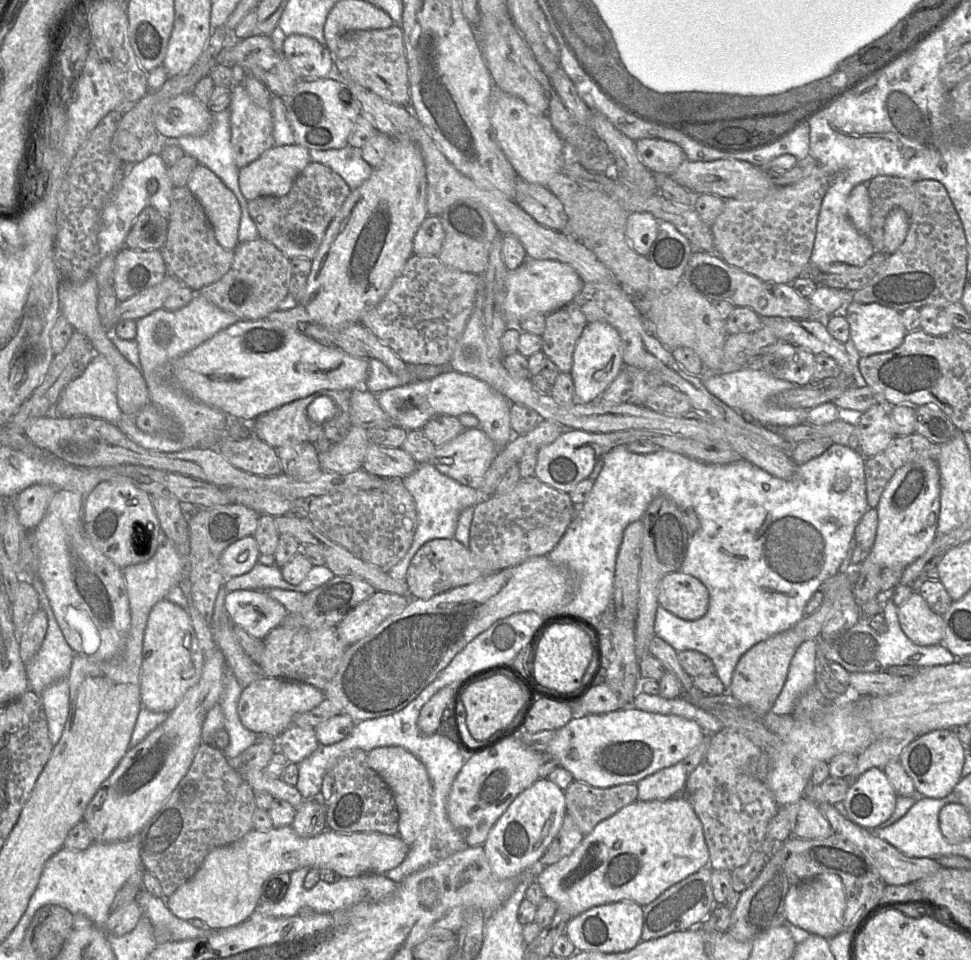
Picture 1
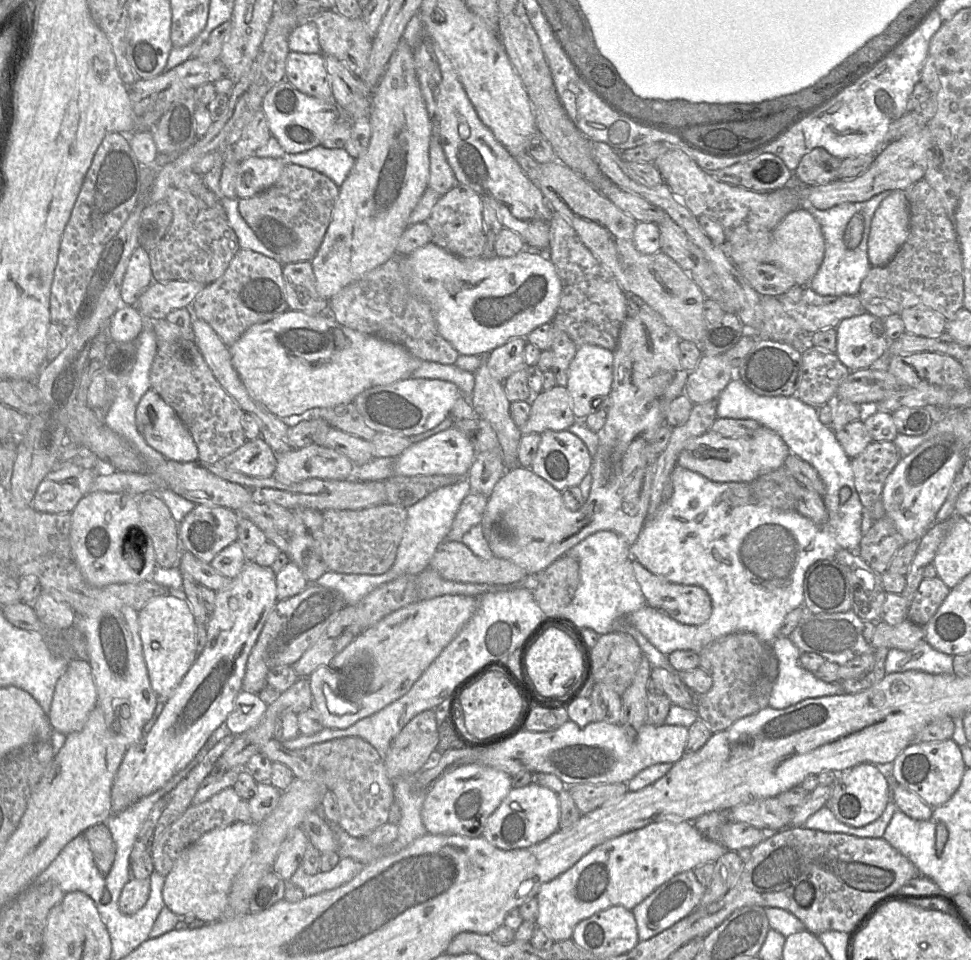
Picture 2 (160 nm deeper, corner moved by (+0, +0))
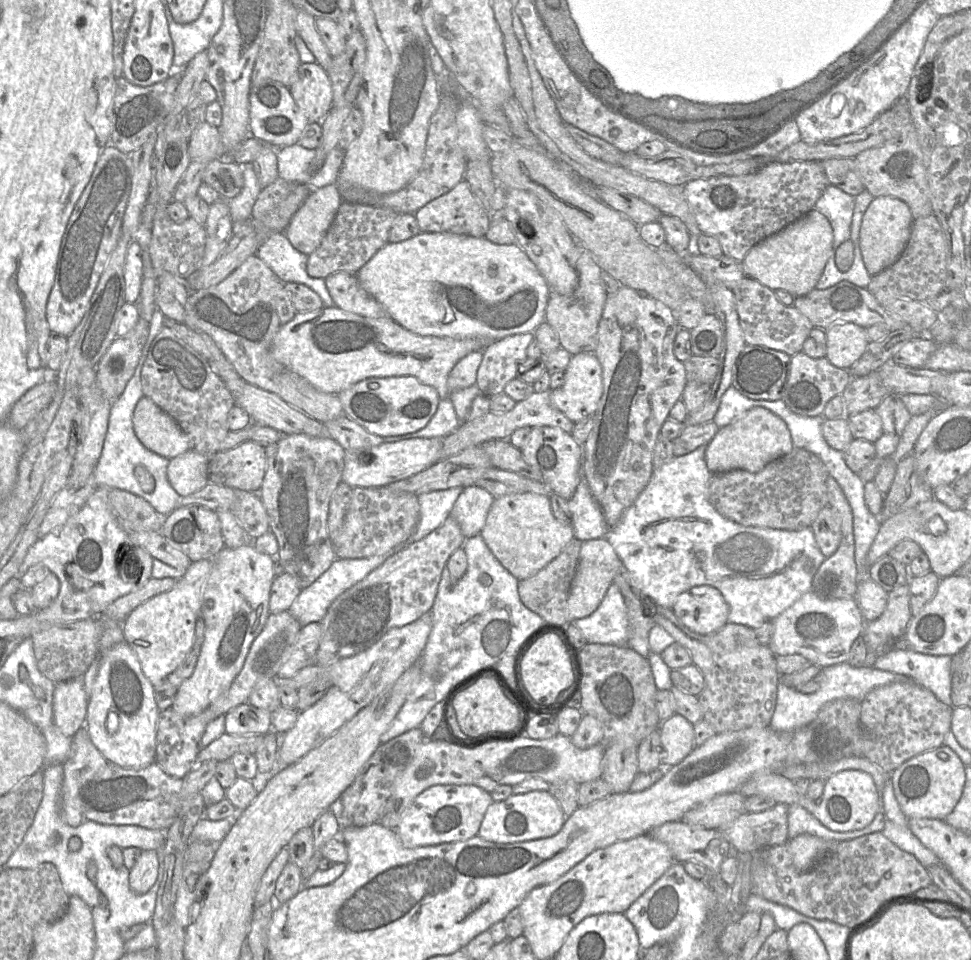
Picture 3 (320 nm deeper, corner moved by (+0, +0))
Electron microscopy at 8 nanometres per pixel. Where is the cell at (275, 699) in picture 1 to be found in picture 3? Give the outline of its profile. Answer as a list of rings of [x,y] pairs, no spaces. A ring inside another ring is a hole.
[[[242,703],[225,714],[225,732],[234,735],[264,735],[272,730],[268,711]]]

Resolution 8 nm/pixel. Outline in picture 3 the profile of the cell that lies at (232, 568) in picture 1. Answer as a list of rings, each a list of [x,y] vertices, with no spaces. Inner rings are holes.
[[[211,559],[192,562],[172,589],[146,600],[122,622],[124,639],[153,686],[176,670],[193,647],[195,625],[201,615],[202,591],[211,567]]]

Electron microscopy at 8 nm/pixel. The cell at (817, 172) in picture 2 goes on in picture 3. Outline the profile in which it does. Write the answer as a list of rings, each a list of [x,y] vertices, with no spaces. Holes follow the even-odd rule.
[[[830,158],[821,163],[829,184],[853,197],[865,189],[854,158]]]

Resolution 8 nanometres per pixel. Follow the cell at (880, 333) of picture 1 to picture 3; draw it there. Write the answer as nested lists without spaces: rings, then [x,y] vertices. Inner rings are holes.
[[[836,323],[827,328],[826,358],[834,366],[849,370],[863,355],[869,340],[866,328],[853,323]]]

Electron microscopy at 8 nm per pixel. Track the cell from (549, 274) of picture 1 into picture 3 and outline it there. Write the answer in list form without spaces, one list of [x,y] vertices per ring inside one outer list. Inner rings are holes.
[[[419,233],[418,235],[398,243],[387,243],[357,271],[356,276],[360,285],[374,297],[385,309],[388,316],[406,330],[419,336],[462,338],[483,338],[489,342],[499,341],[505,337],[517,334],[533,333],[545,321],[546,308],[550,288],[534,263],[515,244],[497,245],[485,237],[475,238],[448,233]]]

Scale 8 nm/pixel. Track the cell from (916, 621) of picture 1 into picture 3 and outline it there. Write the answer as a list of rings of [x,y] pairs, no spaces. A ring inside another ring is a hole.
[[[871,578],[858,583],[855,601],[866,621],[879,618],[888,603],[889,592]]]

